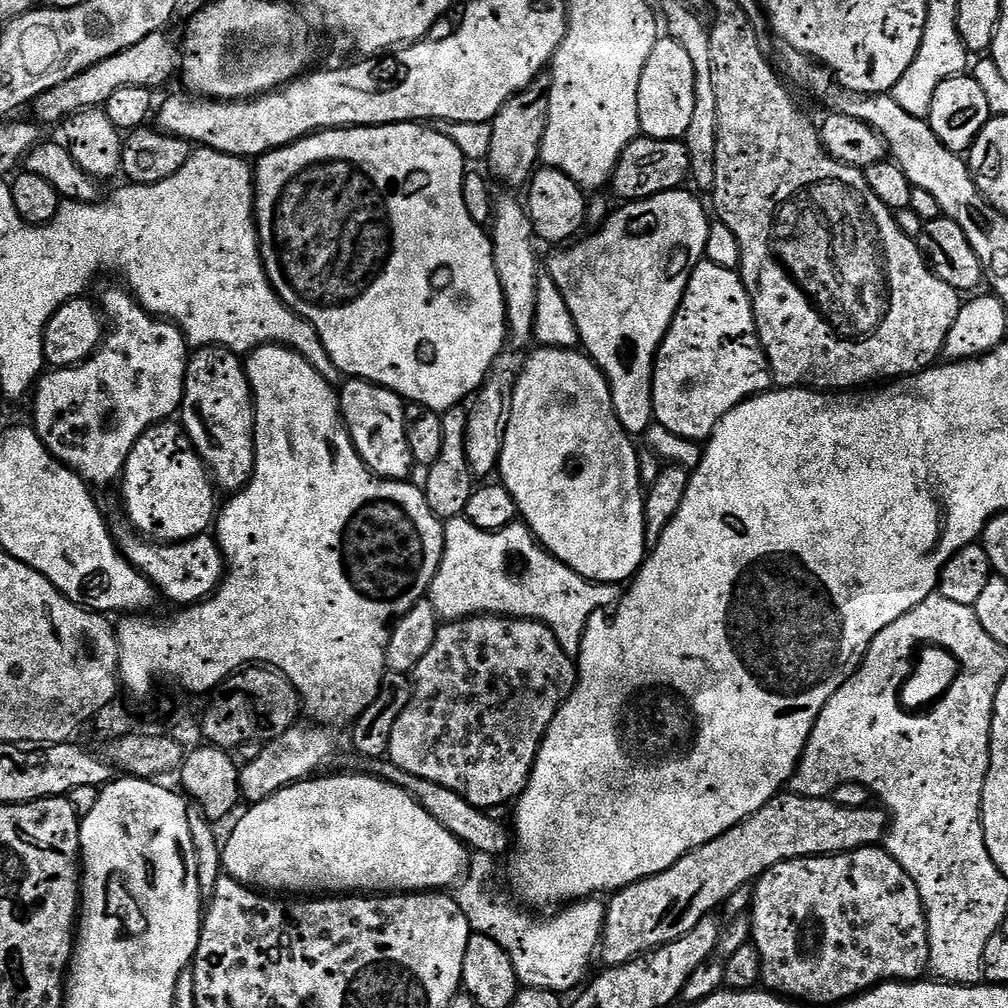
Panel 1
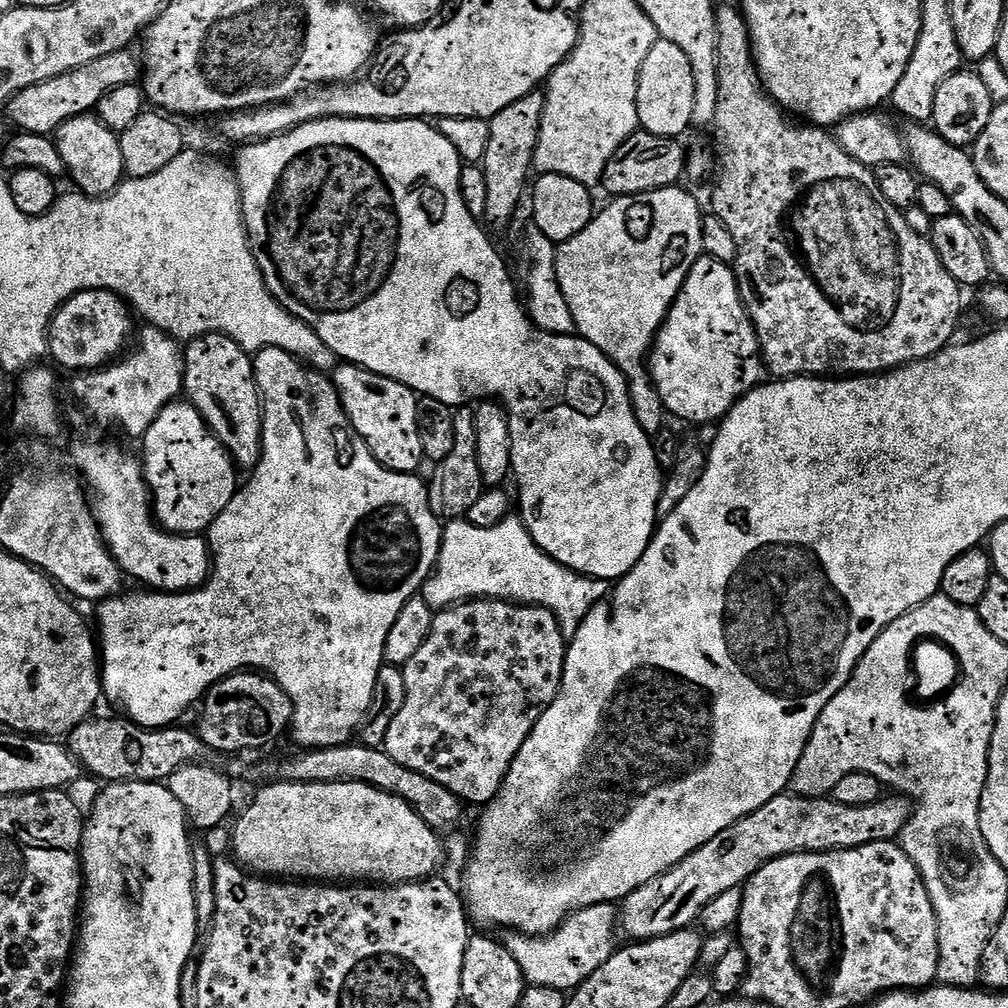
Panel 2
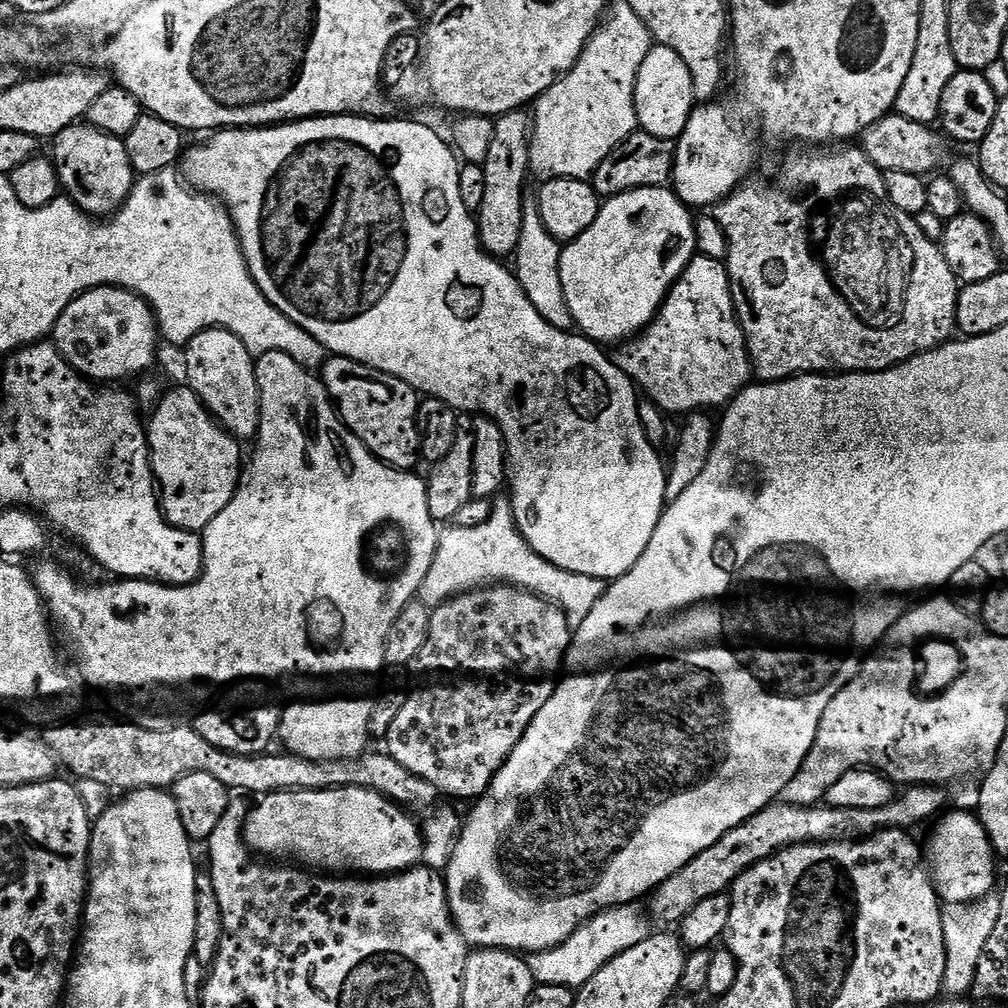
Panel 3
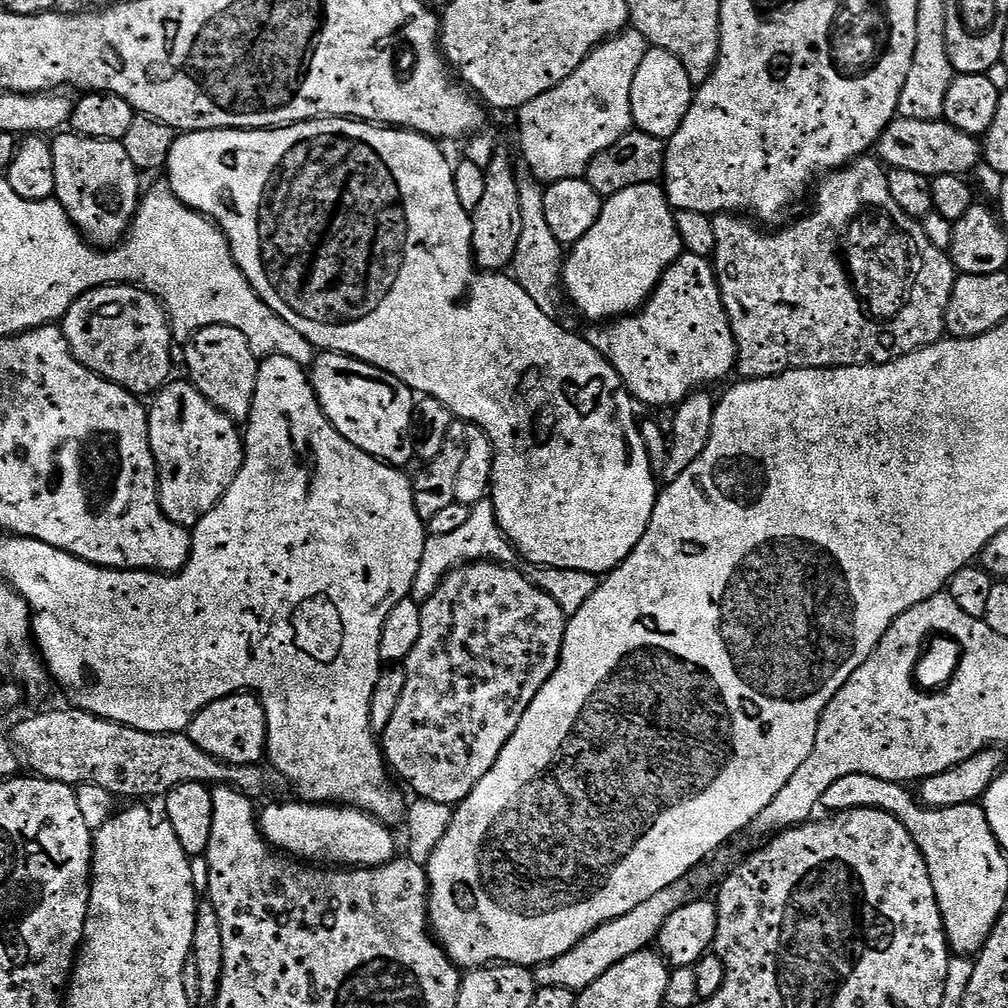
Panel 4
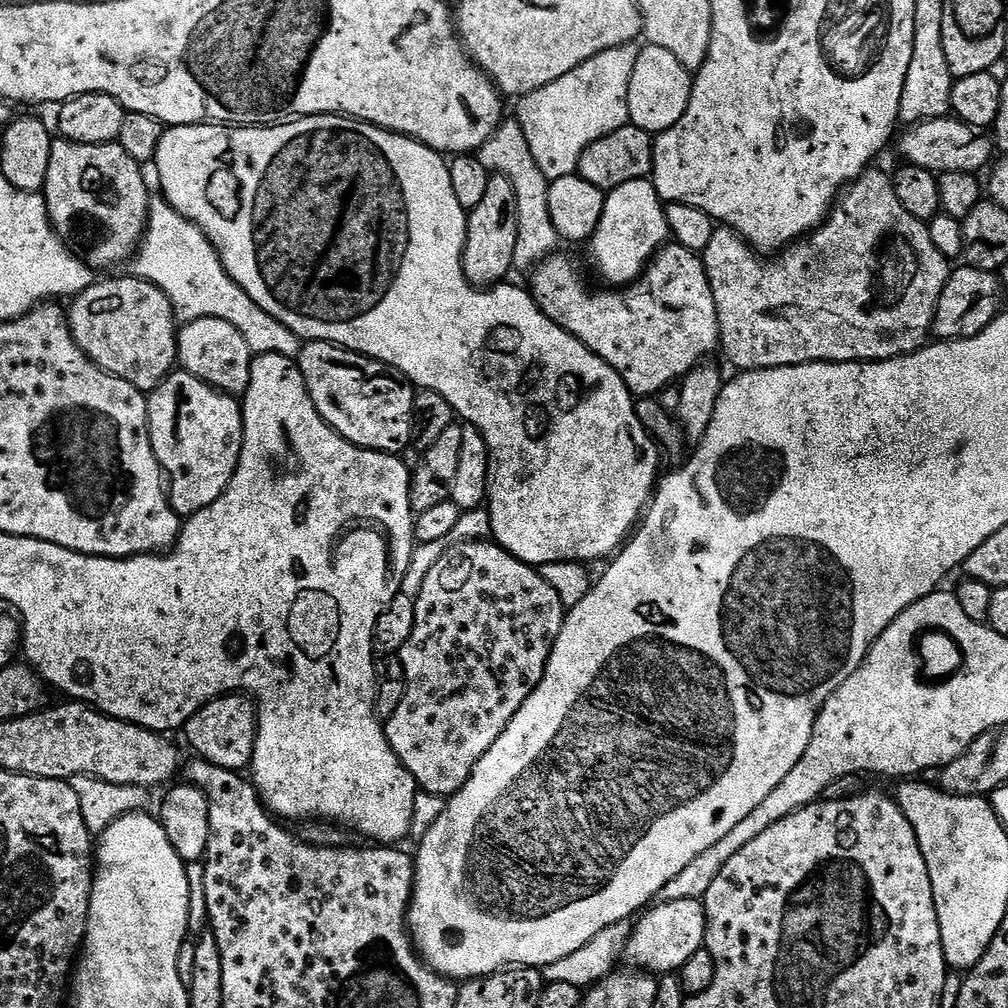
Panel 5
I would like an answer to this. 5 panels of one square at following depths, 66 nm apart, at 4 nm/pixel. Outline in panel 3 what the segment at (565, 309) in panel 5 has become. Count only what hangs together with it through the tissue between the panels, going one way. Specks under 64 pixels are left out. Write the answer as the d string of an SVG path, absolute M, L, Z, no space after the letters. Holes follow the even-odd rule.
M699 254L693 256L688 268L676 279L652 323L635 338L621 343L618 351L614 363L664 414L719 409L744 391L754 376L752 361L748 359L748 343L734 310L727 269L721 261Z

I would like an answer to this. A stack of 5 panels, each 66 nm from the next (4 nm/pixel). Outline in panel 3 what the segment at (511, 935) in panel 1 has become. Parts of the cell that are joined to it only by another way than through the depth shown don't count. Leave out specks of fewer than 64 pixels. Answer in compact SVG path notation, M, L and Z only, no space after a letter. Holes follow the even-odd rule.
M639 903L619 904L616 908L607 908L605 912L591 916L585 924L578 926L578 930L574 930L574 934L570 934L570 938L566 938L566 942L554 946L550 950L531 953L527 957L530 974L534 974L537 984L566 986L573 990L581 988L586 982L590 982L590 978L594 978L594 974L598 974L598 970L602 970L602 966L606 966L606 962L618 958L618 954L626 954L626 950L630 950L630 946L638 946L638 942L642 942L650 935L649 917L646 912L646 917L644 917L644 912L640 907Z

